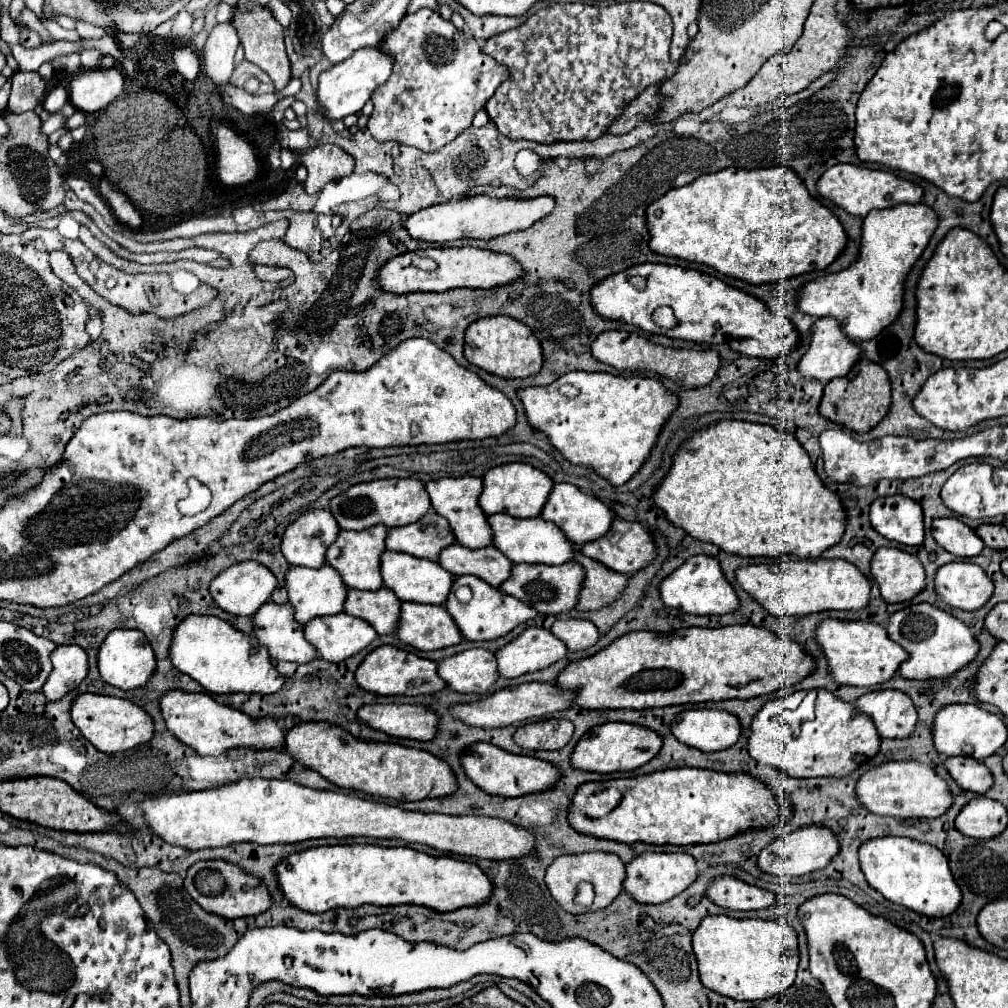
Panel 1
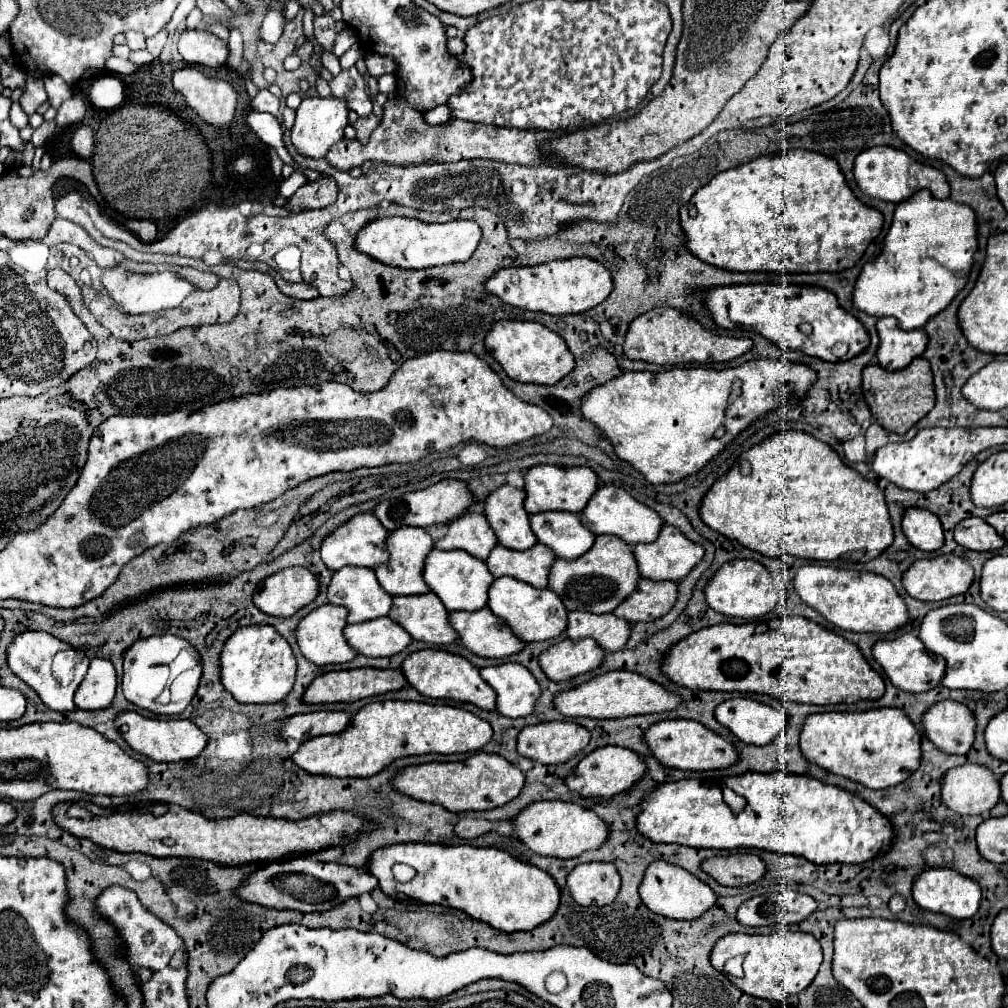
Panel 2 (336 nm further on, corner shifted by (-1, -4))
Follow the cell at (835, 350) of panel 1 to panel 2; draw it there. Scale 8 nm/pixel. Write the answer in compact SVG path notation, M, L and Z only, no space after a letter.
M879 318L877 330L881 338L877 360L887 370L905 368L913 358L925 352L929 342L925 330L903 330L895 318Z

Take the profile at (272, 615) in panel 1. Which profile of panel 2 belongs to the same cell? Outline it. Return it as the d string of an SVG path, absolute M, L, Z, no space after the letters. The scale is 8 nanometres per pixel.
M325 604L313 610L309 616L305 616L297 626L297 644L313 664L325 666L325 664L345 664L351 662L357 656L357 650L351 648L343 636L343 630L347 626L347 608L345 606L333 606Z

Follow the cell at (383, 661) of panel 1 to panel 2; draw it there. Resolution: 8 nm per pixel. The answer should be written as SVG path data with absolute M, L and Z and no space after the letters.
M445 650L413 652L411 656L405 658L401 670L407 676L409 684L413 688L417 688L423 696L449 698L449 700L475 704L483 710L495 710L495 700L497 700L495 690L491 690L491 686L481 678L479 668L473 666L467 658L463 658L459 654L451 654L451 652L445 652Z

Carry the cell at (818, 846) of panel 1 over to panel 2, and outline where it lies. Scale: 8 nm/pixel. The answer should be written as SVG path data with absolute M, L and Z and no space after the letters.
M729 854L713 856L701 862L701 870L707 872L723 886L747 886L763 878L765 864L755 854Z

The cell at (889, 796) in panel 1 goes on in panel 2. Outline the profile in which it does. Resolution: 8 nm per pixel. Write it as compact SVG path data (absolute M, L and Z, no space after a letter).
M967 762L943 778L943 802L957 814L989 814L999 800L999 778L985 764Z

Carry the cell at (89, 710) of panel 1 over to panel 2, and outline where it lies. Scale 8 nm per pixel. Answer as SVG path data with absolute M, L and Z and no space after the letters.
M123 712L117 716L115 722L129 726L129 730L123 734L127 744L133 750L149 756L155 762L193 760L209 744L209 738L191 720L183 720L183 718L147 718L147 716L141 716L137 712Z

